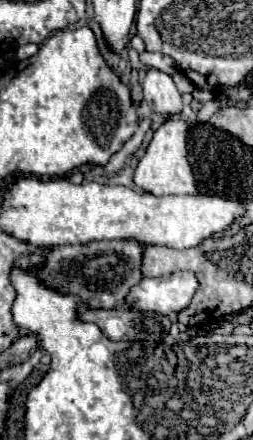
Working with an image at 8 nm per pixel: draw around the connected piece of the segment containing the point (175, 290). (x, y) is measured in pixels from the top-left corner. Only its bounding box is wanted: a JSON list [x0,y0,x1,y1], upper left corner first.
[127,272,199,314]

